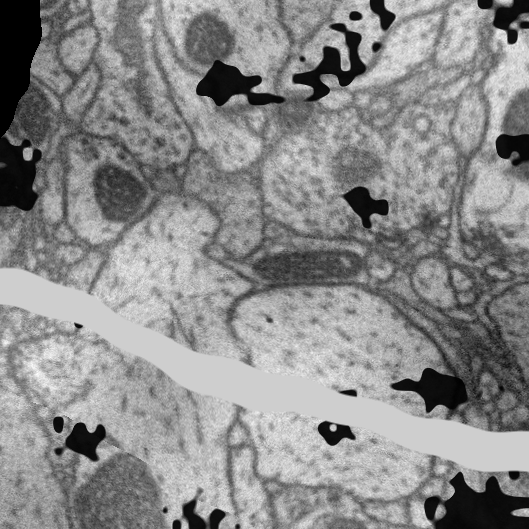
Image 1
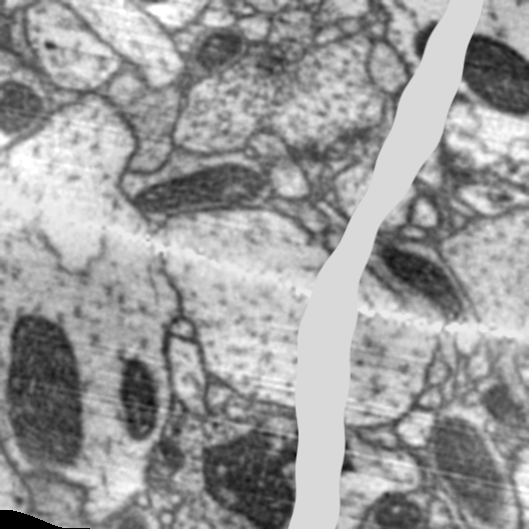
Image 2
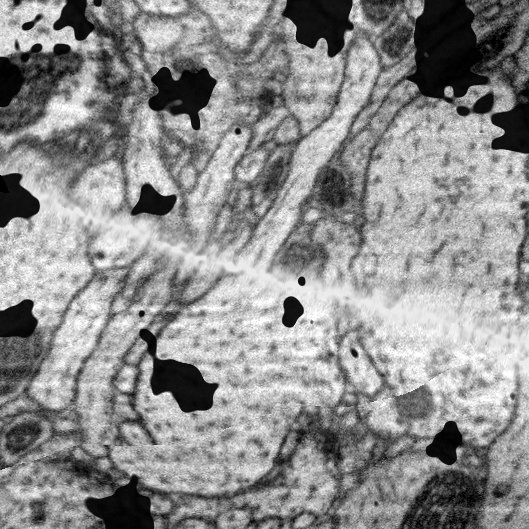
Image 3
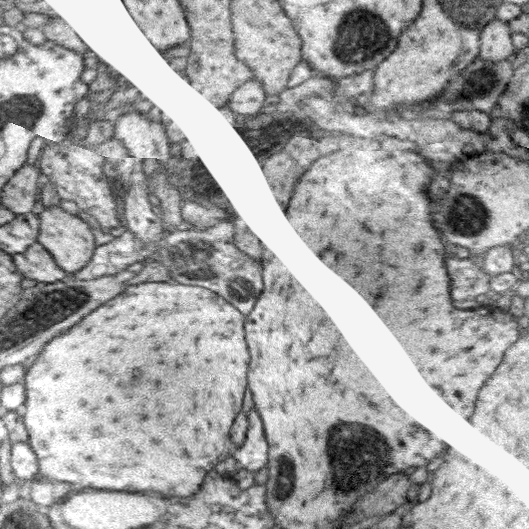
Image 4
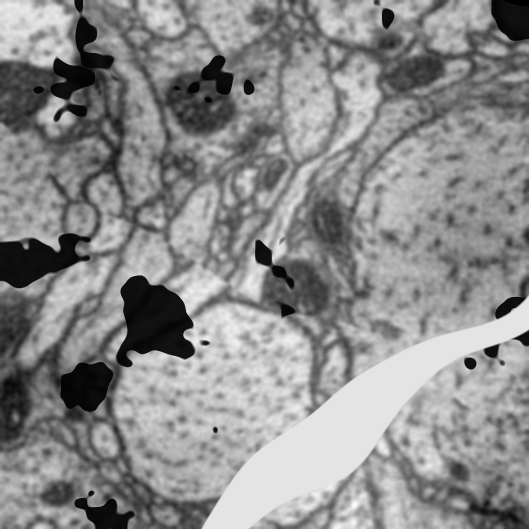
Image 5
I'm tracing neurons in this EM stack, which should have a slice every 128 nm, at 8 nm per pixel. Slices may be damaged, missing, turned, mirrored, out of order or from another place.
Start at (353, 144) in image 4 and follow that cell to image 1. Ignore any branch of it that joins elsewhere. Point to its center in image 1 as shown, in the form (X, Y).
(237, 200)

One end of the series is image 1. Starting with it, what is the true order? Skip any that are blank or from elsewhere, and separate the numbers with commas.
1, 2, 4, 3, 5

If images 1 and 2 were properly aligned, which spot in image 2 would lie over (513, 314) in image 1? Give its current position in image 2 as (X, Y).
(479, 261)

